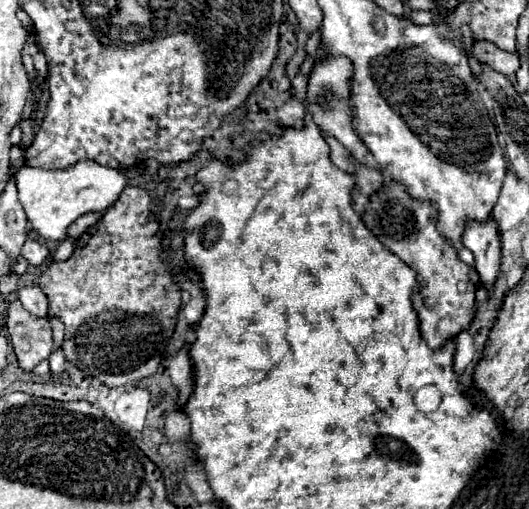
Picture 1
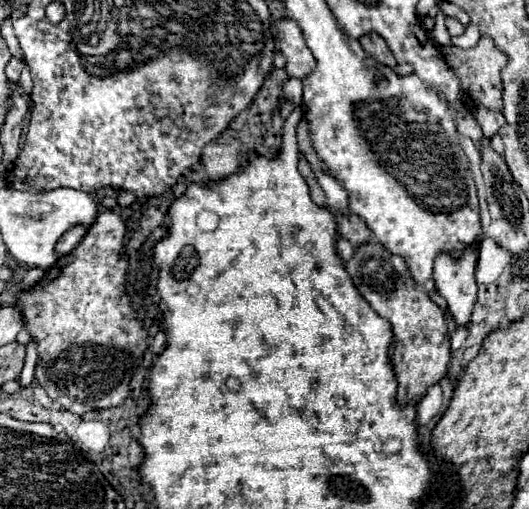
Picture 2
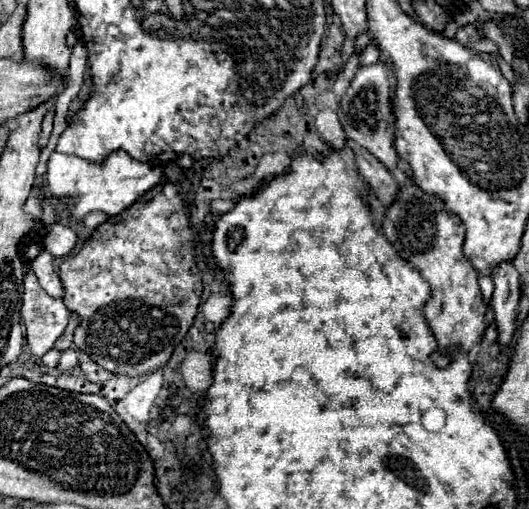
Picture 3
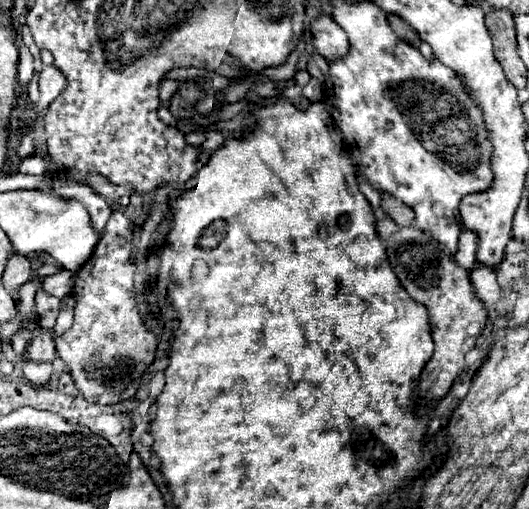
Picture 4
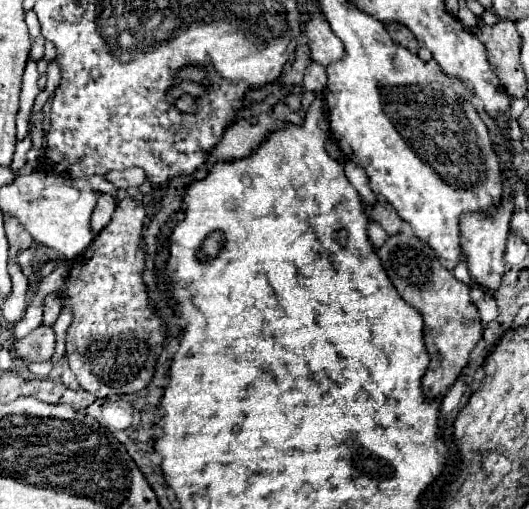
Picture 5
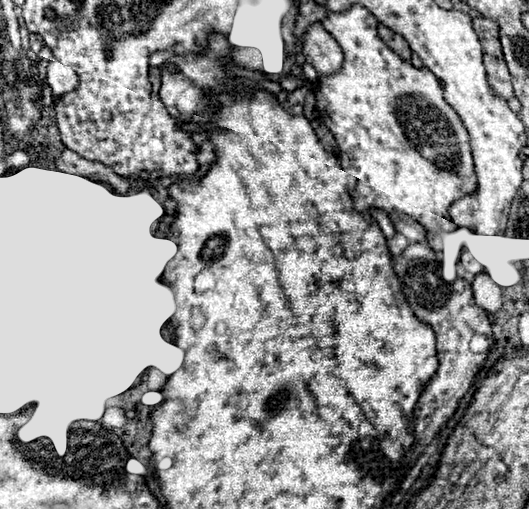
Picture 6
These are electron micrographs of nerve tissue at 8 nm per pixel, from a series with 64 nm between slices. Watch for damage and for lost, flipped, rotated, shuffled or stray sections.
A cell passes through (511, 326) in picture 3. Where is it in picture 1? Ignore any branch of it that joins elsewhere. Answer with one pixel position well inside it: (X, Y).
(482, 238)

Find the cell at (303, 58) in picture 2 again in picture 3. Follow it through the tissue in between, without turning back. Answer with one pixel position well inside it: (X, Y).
(349, 4)

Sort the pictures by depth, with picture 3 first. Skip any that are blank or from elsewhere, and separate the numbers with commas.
3, 1, 2, 5, 4, 6

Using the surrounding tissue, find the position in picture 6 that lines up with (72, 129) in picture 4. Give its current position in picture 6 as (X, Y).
(83, 121)

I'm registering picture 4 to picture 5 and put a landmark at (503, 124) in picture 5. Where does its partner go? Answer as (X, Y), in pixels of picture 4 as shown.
(506, 113)

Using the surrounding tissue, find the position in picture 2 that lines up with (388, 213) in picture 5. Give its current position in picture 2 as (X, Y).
(361, 230)

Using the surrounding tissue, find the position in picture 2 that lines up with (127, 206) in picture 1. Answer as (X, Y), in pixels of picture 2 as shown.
(104, 234)

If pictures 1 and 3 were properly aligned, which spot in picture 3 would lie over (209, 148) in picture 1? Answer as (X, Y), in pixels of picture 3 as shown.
(240, 149)

